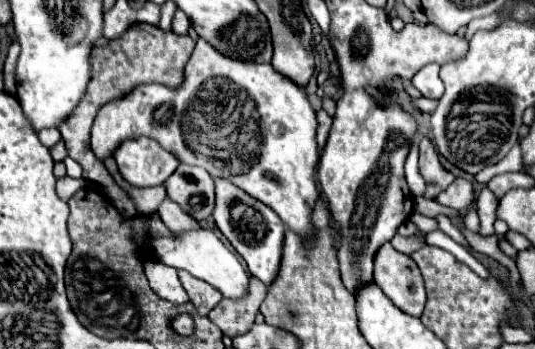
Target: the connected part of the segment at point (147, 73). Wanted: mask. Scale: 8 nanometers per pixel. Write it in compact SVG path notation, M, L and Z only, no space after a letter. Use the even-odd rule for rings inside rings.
M147 23L131 25L123 33L123 37L111 39L101 49L93 49L93 57L91 57L93 79L89 81L89 89L85 91L81 105L77 105L77 109L63 121L63 125L57 127L61 131L61 137L65 139L69 157L75 159L83 167L83 179L107 187L107 199L113 201L113 205L117 205L117 209L121 209L121 213L125 213L125 217L139 217L141 213L137 213L137 207L133 205L133 201L129 201L129 195L123 189L117 189L117 183L105 169L103 161L99 161L93 155L91 145L89 145L89 133L91 133L93 119L107 101L127 95L129 89L133 89L139 83L161 83L161 85L169 85L169 87L179 87L183 83L183 69L193 53L193 47L195 47L195 41L189 35L175 35L173 31L163 31L163 29L159 29L155 25L147 25Z

